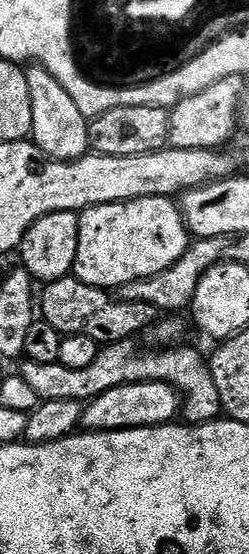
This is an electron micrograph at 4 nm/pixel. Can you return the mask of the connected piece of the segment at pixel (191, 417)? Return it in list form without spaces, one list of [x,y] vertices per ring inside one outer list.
[[[137,341],[117,342],[111,346],[103,345],[98,351],[96,360],[92,360],[92,364],[88,364],[85,368],[64,368],[64,364],[53,362],[52,364],[36,364],[35,362],[26,360],[21,363],[20,373],[22,379],[25,380],[33,390],[39,400],[47,402],[48,400],[76,400],[80,403],[92,401],[96,396],[100,396],[104,392],[108,392],[108,388],[116,388],[124,384],[132,384],[133,382],[166,382],[169,386],[173,386],[178,391],[181,401],[184,403],[184,418],[190,424],[200,422],[215,421],[223,413],[222,401],[220,400],[220,392],[216,392],[216,380],[212,380],[212,372],[210,371],[209,361],[198,350],[193,350],[190,344],[182,344],[177,348],[167,349],[165,352],[154,352],[158,354],[141,354],[138,351]]]

